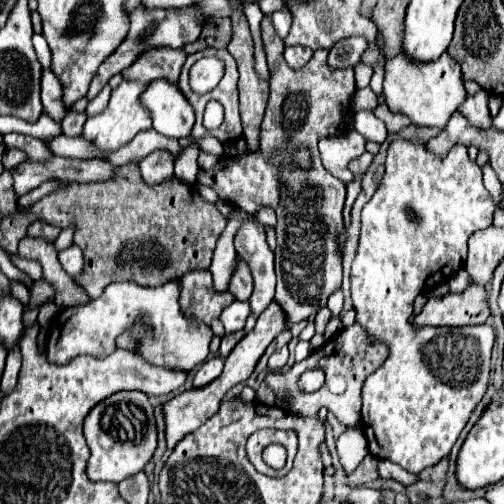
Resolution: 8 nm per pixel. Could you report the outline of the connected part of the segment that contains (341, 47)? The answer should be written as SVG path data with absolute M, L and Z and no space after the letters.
M350 36L336 42L328 52L328 66L330 68L346 68L356 66L366 50L366 40L362 36Z

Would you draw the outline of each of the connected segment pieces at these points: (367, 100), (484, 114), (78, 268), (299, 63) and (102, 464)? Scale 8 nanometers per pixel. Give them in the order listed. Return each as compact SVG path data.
M358 88L352 96L352 110L374 110L378 106L376 94L370 88Z
M480 90L474 96L466 96L466 100L458 108L458 112L462 116L466 116L466 120L470 120L470 124L474 124L478 128L490 128L492 120L490 120L490 112L488 112L488 98L490 98L490 94L486 90Z
M72 244L72 246L66 248L66 250L60 250L58 254L60 254L60 264L62 264L62 268L64 268L70 276L78 276L78 274L82 272L84 258L82 258L82 250L80 250L76 244Z
M288 46L286 52L284 52L284 56L286 56L288 66L292 66L292 68L302 68L302 66L310 60L312 50L306 48L306 46Z
M118 392L102 400L84 420L84 436L90 448L86 474L92 482L122 482L144 470L158 446L154 408L142 392Z

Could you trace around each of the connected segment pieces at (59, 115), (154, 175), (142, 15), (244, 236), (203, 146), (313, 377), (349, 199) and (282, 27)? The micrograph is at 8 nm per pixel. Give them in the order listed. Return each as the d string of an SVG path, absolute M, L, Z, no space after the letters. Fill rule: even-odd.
M42 68L42 80L40 80L40 96L42 96L42 106L44 106L44 112L54 120L54 122L60 122L66 114L66 108L62 104L62 88L58 84L58 78L48 70L48 68Z
M156 150L140 162L139 169L143 180L153 186L174 176L174 159L166 150Z
M136 8L132 12L128 12L130 16L130 30L128 36L122 40L122 44L114 50L114 54L110 54L106 58L106 62L98 68L98 74L94 76L90 90L86 94L88 100L92 100L114 74L122 74L126 68L130 68L130 64L134 64L134 60L142 54L148 52L150 48L182 48L184 44L190 44L198 38L200 30L202 30L202 22L200 22L200 10L196 8L186 8L186 10L160 10L160 8Z
M256 218L242 224L234 236L234 246L238 256L250 266L254 276L254 292L250 298L250 308L254 316L260 316L268 304L274 300L274 254L266 244L266 230L256 224Z
M207 136L198 142L201 150L209 152L214 155L220 155L224 153L223 144L219 142L216 138Z
M320 368L310 370L310 372L304 372L304 374L300 376L300 388L302 388L304 392L314 392L314 390L318 390L322 384L324 384L324 372L322 372Z
M356 176L356 180L352 184L348 184L348 194L346 194L346 204L344 204L344 224L346 226L350 224L350 208L360 192L360 180L362 180L362 176Z
M278 10L274 14L270 14L272 22L274 22L274 28L278 32L280 38L286 38L288 32L290 32L290 24L292 24L292 14L288 10Z

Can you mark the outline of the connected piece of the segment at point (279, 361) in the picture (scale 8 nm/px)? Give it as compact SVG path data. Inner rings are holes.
M282 348L282 350L278 350L272 358L270 358L270 362L268 362L268 366L272 368L270 372L278 372L284 364L286 364L286 360L288 360L288 348Z

